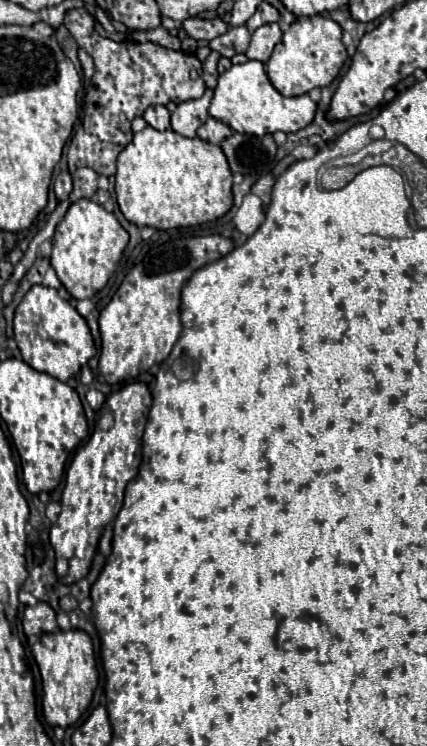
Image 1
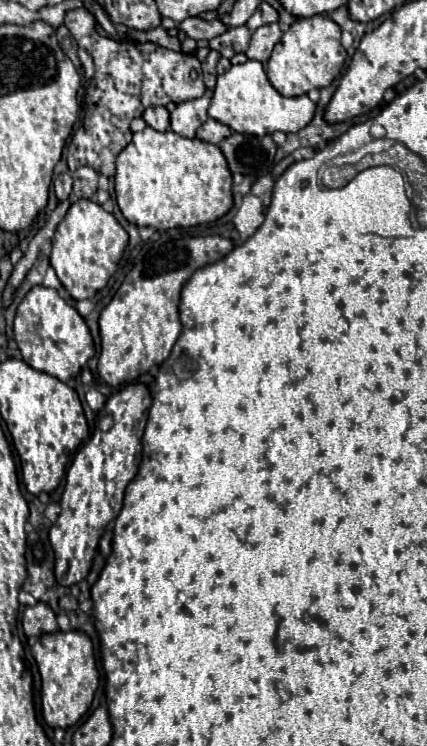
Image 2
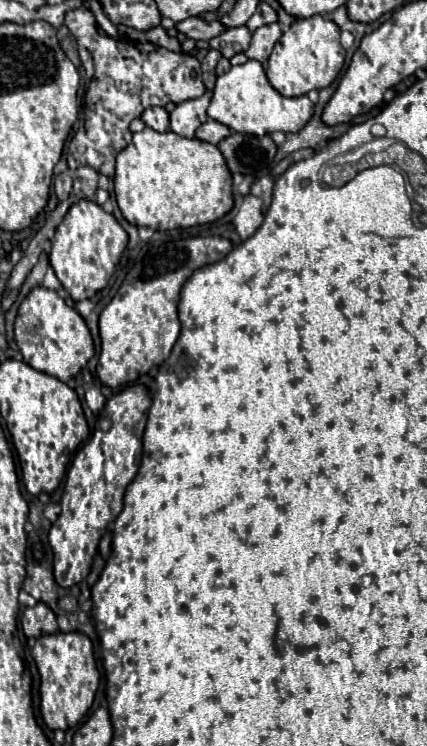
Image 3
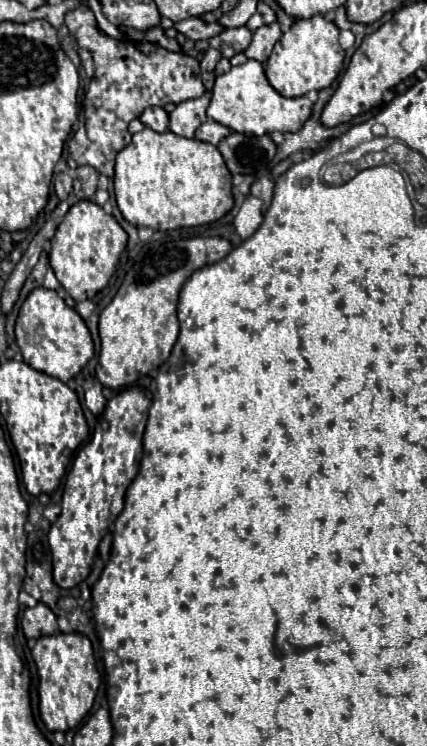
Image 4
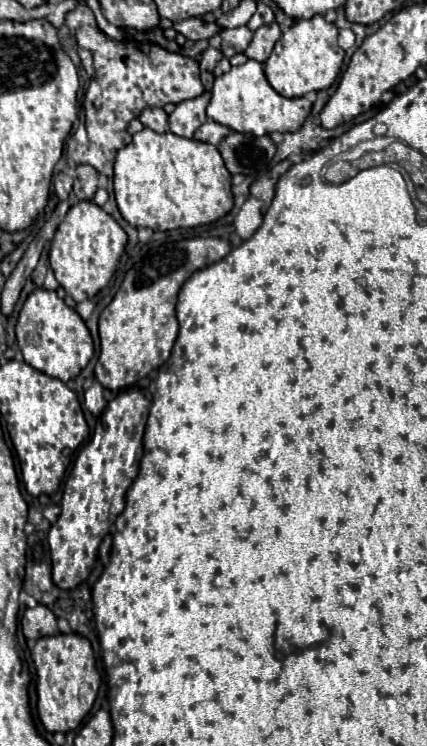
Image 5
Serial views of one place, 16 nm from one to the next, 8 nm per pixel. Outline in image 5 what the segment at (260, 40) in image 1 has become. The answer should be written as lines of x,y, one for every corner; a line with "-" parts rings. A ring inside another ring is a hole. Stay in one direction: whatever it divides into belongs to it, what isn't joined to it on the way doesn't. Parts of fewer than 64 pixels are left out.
274,22
274,24
268,24
268,26
260,26
256,32
254,32
254,38
250,42
250,46
246,48
246,56
252,58
252,60
258,60
258,62
266,62
276,40
280,38
280,26

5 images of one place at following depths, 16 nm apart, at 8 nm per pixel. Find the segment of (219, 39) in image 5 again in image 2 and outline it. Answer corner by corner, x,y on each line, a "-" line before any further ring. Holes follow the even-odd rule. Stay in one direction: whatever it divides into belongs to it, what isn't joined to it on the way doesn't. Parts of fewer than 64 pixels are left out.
246,26
230,28
228,32
210,40
210,48
220,52
224,58
232,58
238,52
246,52
250,44
250,30

